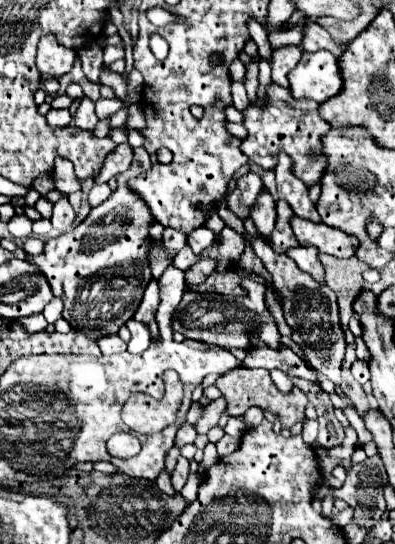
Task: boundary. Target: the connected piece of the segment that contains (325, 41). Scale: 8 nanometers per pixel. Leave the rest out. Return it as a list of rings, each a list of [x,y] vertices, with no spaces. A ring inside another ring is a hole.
[[[306,20],[306,24],[304,24],[302,48],[304,48],[306,52],[328,50],[328,52],[332,52],[332,54],[338,58],[338,56],[342,54],[342,50],[344,50],[344,44],[336,44],[322,26],[318,26],[314,20]]]

